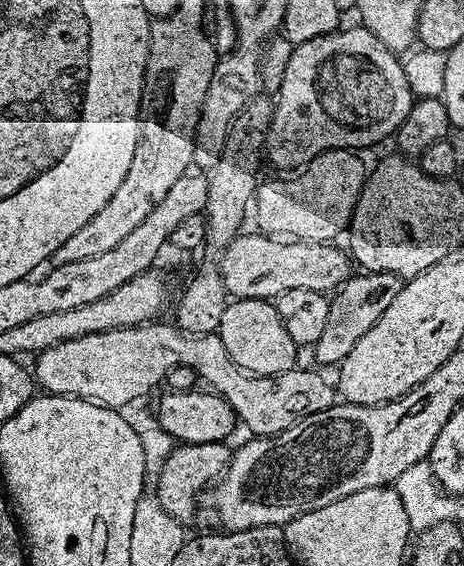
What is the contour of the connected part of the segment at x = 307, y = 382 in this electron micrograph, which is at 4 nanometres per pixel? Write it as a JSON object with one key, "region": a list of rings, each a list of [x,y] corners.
{"region":[[[150,323],[137,326],[127,326],[125,329],[107,330],[102,333],[85,334],[81,338],[67,339],[66,342],[61,342],[58,345],[51,346],[49,349],[45,349],[36,354],[37,359],[37,373],[35,369],[35,381],[38,386],[41,385],[46,394],[54,397],[77,397],[80,401],[90,401],[96,405],[102,405],[104,409],[115,409],[118,411],[124,410],[124,405],[129,405],[132,401],[140,399],[144,393],[149,393],[158,384],[159,386],[164,382],[165,376],[171,372],[175,367],[191,367],[191,371],[195,371],[195,375],[202,381],[206,381],[208,388],[212,392],[216,393],[218,397],[222,397],[226,403],[233,409],[234,418],[238,422],[241,421],[250,430],[250,434],[258,437],[273,437],[277,433],[287,431],[295,423],[299,423],[305,417],[315,415],[319,411],[327,411],[333,404],[335,404],[335,389],[332,384],[329,385],[324,381],[323,378],[317,374],[317,371],[313,369],[299,369],[291,368],[286,373],[279,373],[276,377],[259,377],[252,373],[245,372],[244,369],[240,369],[235,362],[231,359],[231,355],[227,355],[227,347],[223,347],[223,339],[221,338],[220,332],[216,333],[184,333],[182,329],[178,329],[176,324],[169,323],[169,325],[159,325],[160,323]]]}

